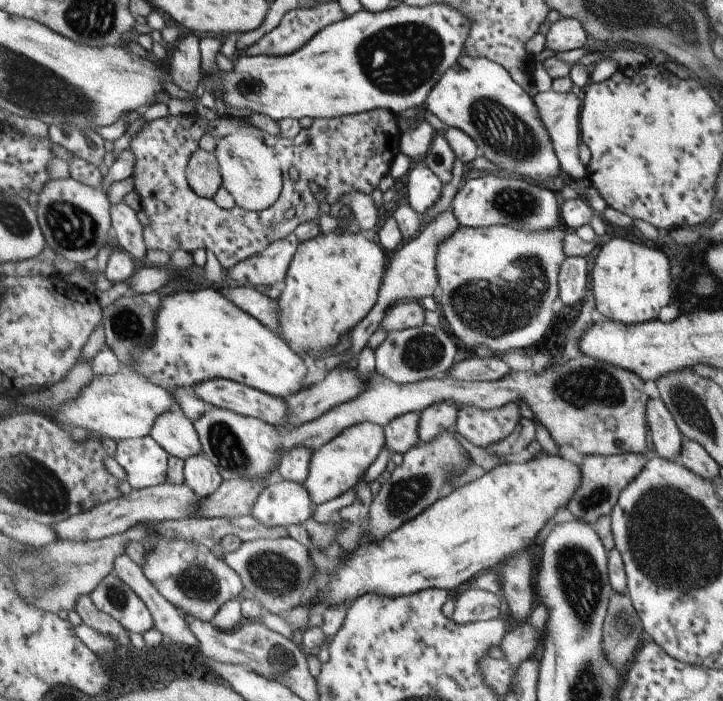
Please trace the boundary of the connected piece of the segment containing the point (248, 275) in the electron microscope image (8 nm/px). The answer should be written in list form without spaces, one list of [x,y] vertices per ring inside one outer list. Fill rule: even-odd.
[[[317,218],[315,221],[301,223],[283,240],[276,240],[273,244],[270,244],[265,251],[261,251],[258,255],[252,256],[250,259],[244,260],[237,264],[237,266],[234,266],[230,270],[230,276],[227,278],[227,281],[232,285],[241,285],[247,282],[247,284],[253,284],[253,286],[265,286],[267,288],[268,286],[273,286],[275,282],[285,281],[298,248],[304,242],[316,239],[321,234],[320,218]]]

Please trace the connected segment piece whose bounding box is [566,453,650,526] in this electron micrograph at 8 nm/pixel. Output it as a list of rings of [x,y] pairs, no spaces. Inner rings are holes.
[[[623,453],[620,455],[586,455],[581,457],[582,486],[575,493],[566,507],[579,520],[587,521],[595,526],[596,522],[605,515],[611,515],[617,506],[618,498],[649,462],[649,456],[641,453]]]

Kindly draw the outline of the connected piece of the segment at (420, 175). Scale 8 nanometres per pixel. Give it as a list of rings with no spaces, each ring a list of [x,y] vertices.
[[[425,163],[408,172],[408,202],[422,216],[435,206],[443,192],[444,182]]]

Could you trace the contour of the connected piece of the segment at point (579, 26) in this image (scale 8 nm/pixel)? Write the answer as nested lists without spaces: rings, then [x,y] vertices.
[[[575,17],[559,18],[550,25],[550,30],[545,37],[545,46],[553,50],[556,56],[565,51],[583,49],[585,42],[589,40],[585,25]]]

